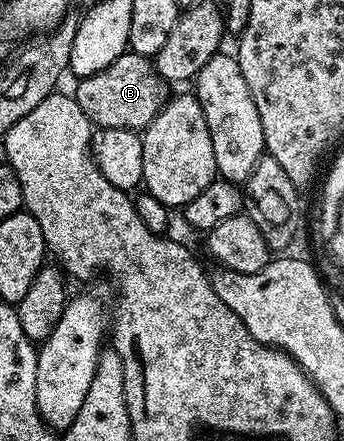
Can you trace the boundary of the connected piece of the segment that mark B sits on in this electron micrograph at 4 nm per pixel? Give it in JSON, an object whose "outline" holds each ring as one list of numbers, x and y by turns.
{"outline":[[127,51,112,66,100,70,91,76,79,79,74,100,84,110,91,125,104,128,145,129,154,115,162,108,163,81,155,73,155,65,147,57]]}

